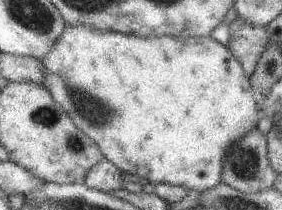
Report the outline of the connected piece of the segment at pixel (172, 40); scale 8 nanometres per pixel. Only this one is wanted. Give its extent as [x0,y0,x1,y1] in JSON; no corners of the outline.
[39,23,259,191]

